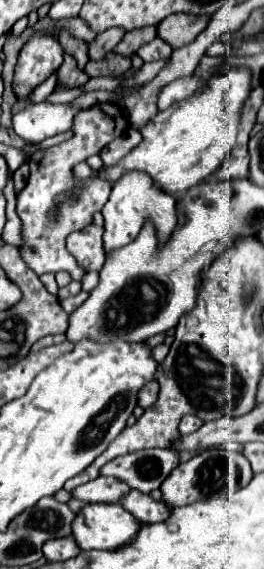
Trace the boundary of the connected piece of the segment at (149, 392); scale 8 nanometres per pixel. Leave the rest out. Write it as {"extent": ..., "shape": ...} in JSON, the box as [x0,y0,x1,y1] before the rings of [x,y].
{"extent":[138,379,158,409],"shape":[[[152,379],[150,383],[146,383],[140,389],[140,393],[138,393],[138,405],[142,409],[148,409],[148,407],[152,407],[152,403],[156,403],[156,399],[158,399],[158,383]]]}

